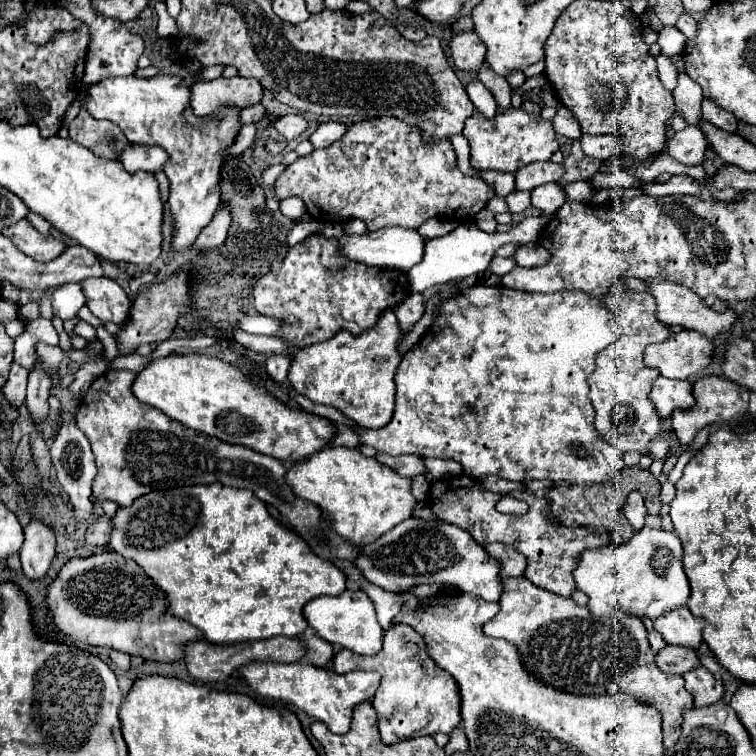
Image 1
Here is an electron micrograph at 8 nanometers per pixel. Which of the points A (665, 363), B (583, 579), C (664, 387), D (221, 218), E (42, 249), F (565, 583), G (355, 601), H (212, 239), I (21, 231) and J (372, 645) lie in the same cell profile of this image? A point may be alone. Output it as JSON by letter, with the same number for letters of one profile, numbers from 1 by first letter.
{"A":1,"B":2,"C":3,"D":4,"E":5,"F":6,"G":7,"H":4,"I":5,"J":7}

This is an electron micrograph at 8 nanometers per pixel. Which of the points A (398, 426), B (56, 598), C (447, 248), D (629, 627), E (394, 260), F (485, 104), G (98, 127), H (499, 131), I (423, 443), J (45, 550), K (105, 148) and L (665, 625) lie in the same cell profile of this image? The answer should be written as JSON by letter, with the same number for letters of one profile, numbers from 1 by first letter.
{"A":1,"B":2,"C":3,"D":4,"E":5,"F":6,"G":7,"H":8,"I":1,"J":9,"K":7,"L":10}

